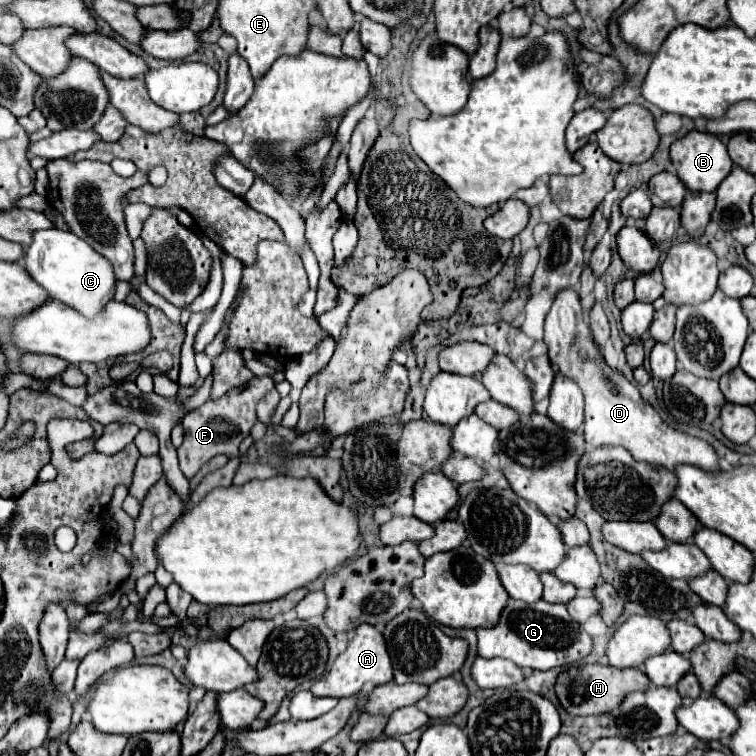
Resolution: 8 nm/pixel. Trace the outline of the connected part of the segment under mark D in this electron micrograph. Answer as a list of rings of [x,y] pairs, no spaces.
[[[560,290],[556,294],[556,300],[544,324],[544,342],[548,346],[552,366],[558,368],[558,372],[562,372],[564,376],[576,380],[584,392],[584,438],[588,444],[622,446],[638,462],[648,462],[670,472],[674,472],[678,464],[692,464],[704,472],[722,470],[720,458],[708,442],[666,426],[658,412],[642,400],[638,388],[604,362],[600,350],[596,350],[596,342],[592,340],[590,326],[584,320],[576,290]]]

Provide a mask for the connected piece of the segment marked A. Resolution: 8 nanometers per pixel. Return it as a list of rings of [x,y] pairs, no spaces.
[[[360,624],[356,628],[356,636],[350,640],[348,648],[336,658],[330,672],[312,686],[312,694],[344,698],[344,696],[358,694],[364,688],[364,684],[368,684],[368,682],[374,686],[380,686],[390,680],[392,680],[392,660],[390,660],[384,636],[374,626]]]

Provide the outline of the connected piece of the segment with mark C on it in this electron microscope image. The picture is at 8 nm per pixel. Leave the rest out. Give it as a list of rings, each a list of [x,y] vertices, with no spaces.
[[[60,228],[36,232],[32,246],[26,248],[24,264],[28,274],[36,282],[40,282],[54,300],[60,300],[80,310],[86,318],[96,318],[98,314],[102,314],[106,304],[114,298],[116,276],[110,260],[100,256],[88,242],[80,240],[74,232],[66,232]]]

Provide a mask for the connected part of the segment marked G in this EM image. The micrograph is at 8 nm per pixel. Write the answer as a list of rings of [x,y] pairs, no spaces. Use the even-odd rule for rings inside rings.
[[[510,600],[502,612],[500,622],[486,630],[478,628],[478,654],[484,658],[506,658],[512,660],[520,668],[534,670],[550,670],[556,666],[568,666],[582,658],[586,658],[592,650],[590,634],[578,622],[570,618],[566,604],[548,604],[538,600],[528,606],[520,600]]]

